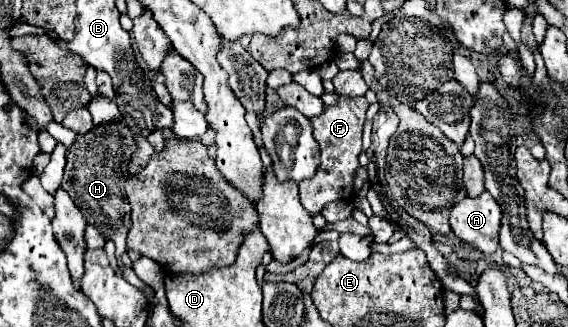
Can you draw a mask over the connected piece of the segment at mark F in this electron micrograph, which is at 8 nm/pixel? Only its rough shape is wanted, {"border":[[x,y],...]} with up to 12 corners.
{"border":[[339,96],[311,120],[321,166],[299,182],[305,210],[349,200],[367,100]]}

